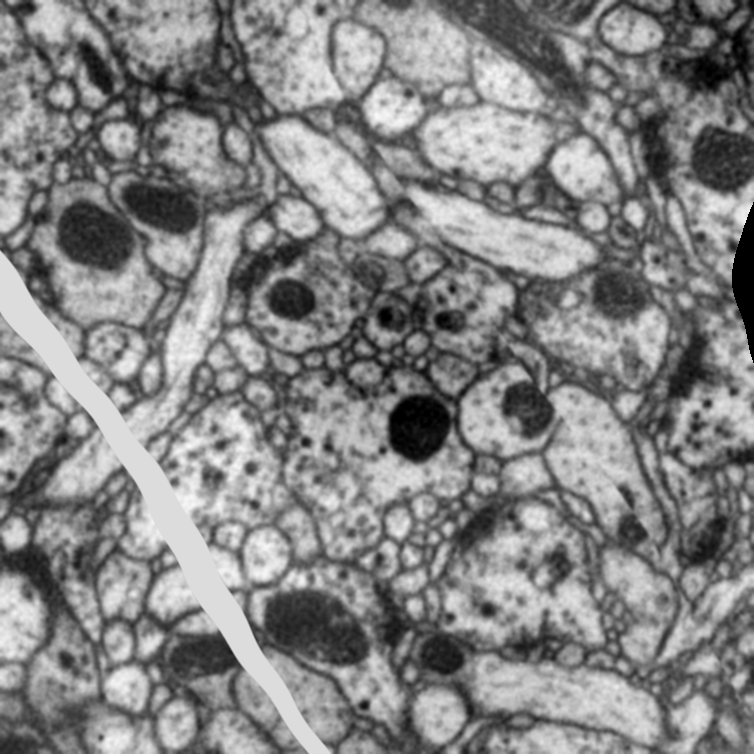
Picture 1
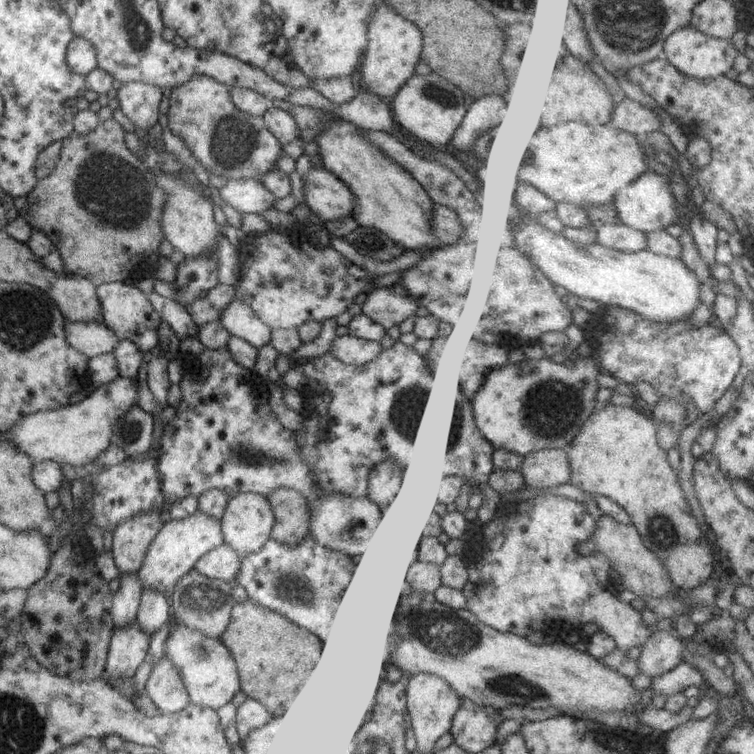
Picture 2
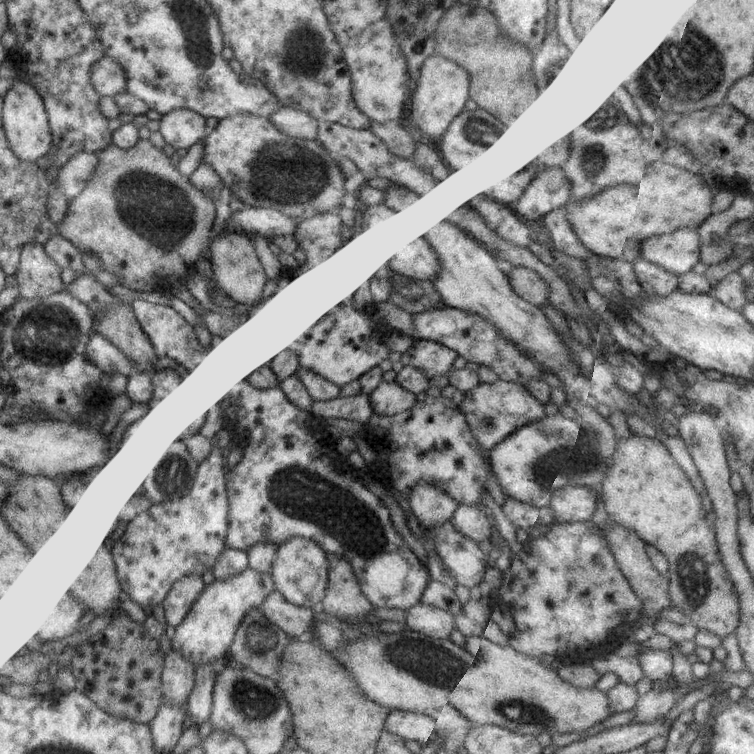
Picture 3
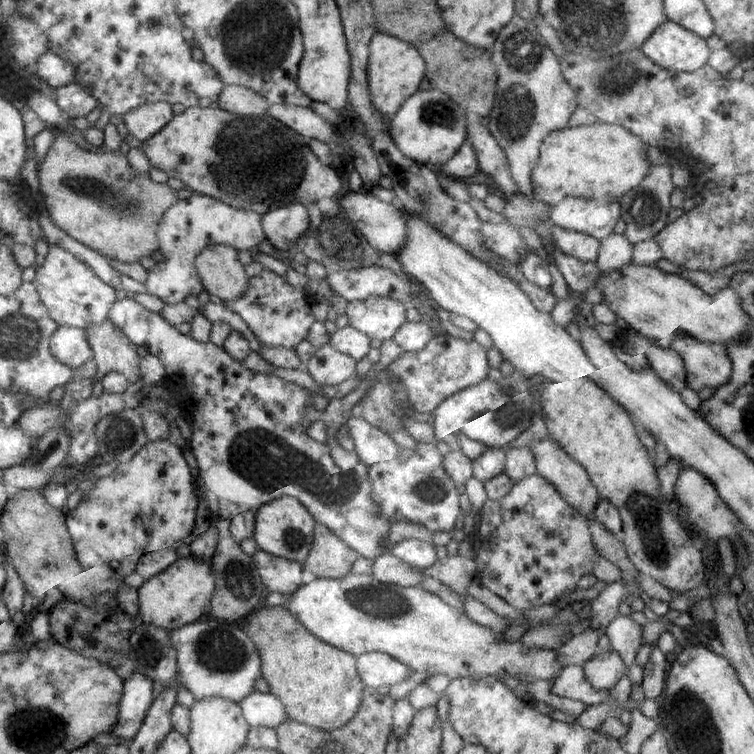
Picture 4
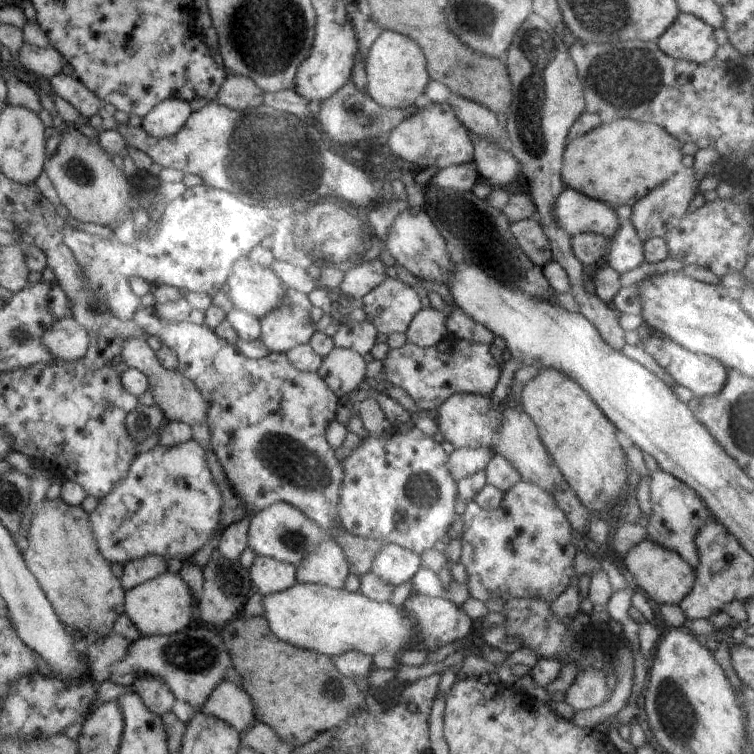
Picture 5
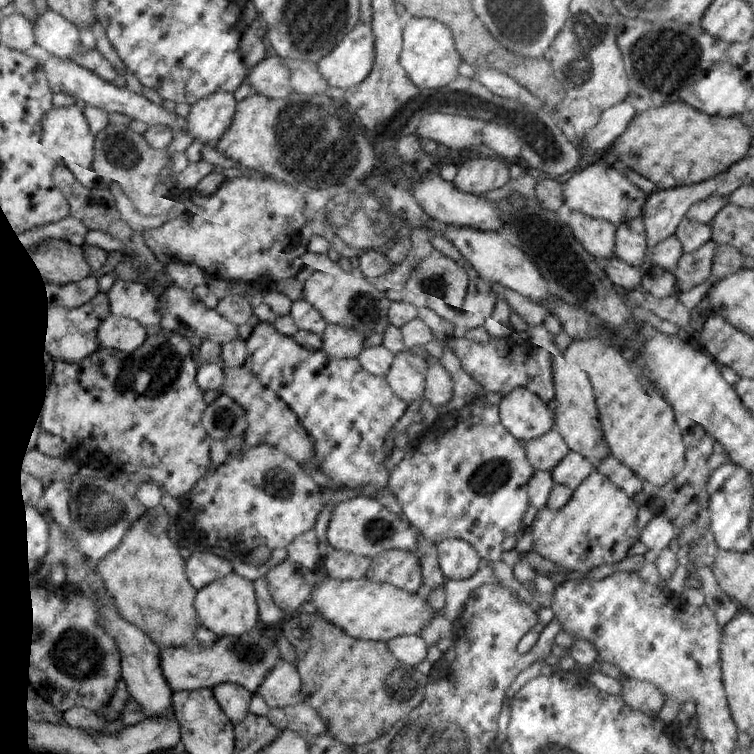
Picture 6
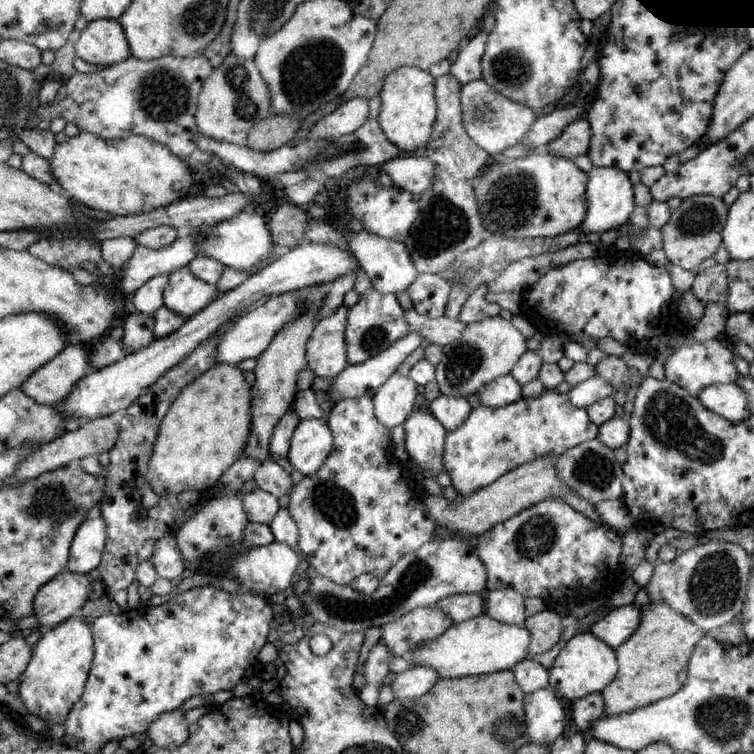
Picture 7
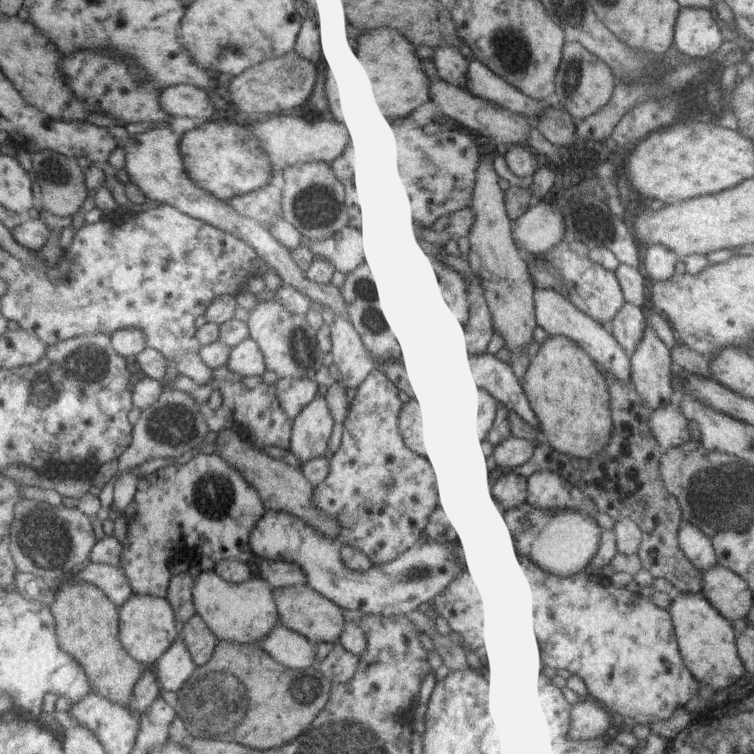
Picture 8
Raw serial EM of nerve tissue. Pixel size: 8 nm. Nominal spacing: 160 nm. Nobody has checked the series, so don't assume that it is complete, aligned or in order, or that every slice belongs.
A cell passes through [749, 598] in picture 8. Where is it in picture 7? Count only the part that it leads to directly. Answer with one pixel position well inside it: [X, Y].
[66, 594]

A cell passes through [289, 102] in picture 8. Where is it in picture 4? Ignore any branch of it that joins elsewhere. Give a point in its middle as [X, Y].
[324, 76]

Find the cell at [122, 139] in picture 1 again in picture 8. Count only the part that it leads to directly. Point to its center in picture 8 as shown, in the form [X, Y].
[154, 159]

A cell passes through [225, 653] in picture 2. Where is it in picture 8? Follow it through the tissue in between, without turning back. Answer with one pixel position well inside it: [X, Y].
[9, 645]

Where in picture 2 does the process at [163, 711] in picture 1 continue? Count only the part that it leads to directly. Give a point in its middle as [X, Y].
[166, 687]

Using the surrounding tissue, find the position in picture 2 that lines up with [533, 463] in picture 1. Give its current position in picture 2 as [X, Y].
[562, 459]

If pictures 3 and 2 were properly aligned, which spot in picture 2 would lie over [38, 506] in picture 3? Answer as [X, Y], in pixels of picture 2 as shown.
[15, 493]

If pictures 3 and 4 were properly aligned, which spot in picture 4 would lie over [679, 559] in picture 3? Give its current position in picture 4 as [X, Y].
[633, 504]

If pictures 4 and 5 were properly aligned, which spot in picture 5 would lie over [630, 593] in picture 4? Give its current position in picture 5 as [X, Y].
[619, 598]

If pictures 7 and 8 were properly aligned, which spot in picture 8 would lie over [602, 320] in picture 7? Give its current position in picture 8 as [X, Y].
[162, 275]

